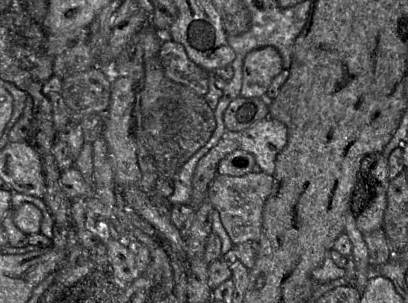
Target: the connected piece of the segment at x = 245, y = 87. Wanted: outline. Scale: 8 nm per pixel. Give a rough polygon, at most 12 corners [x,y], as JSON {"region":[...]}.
{"region":[[273,46],[244,60],[240,96],[265,96],[283,70]]}

